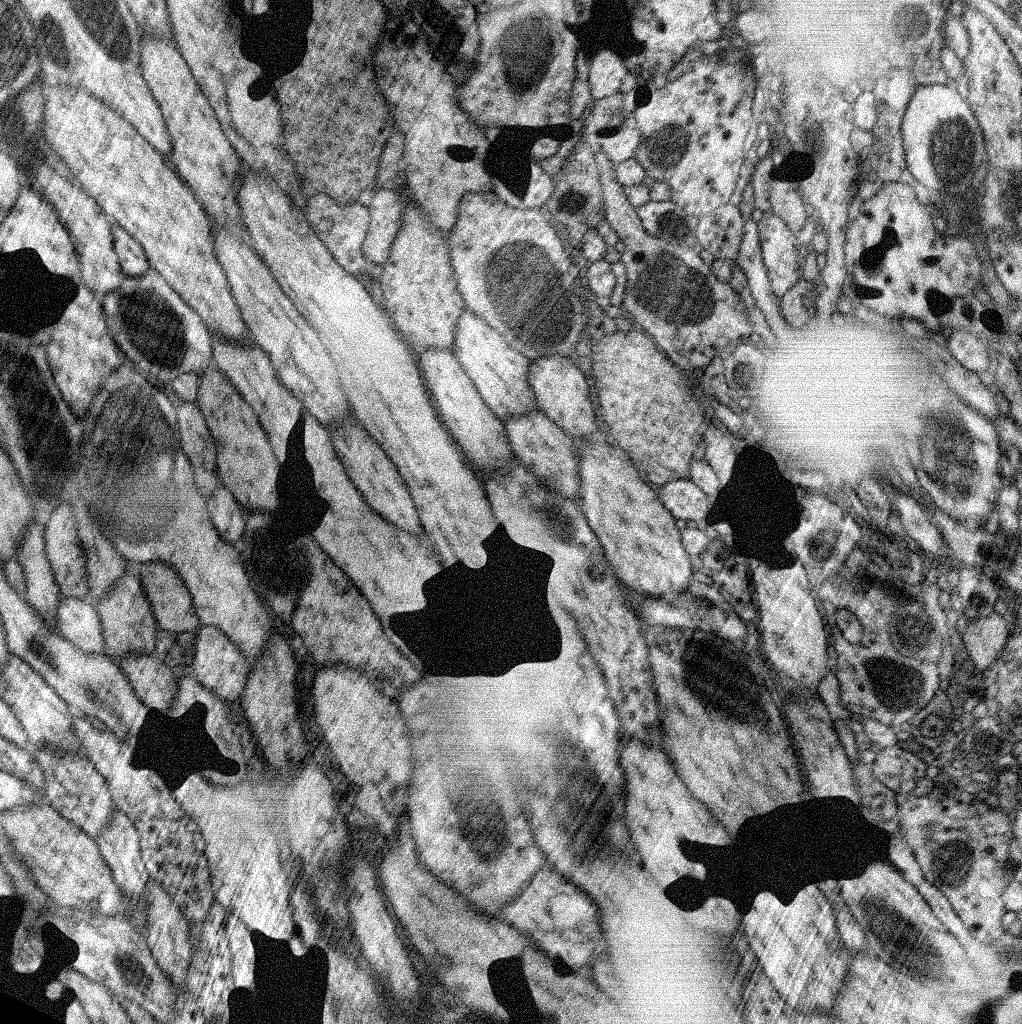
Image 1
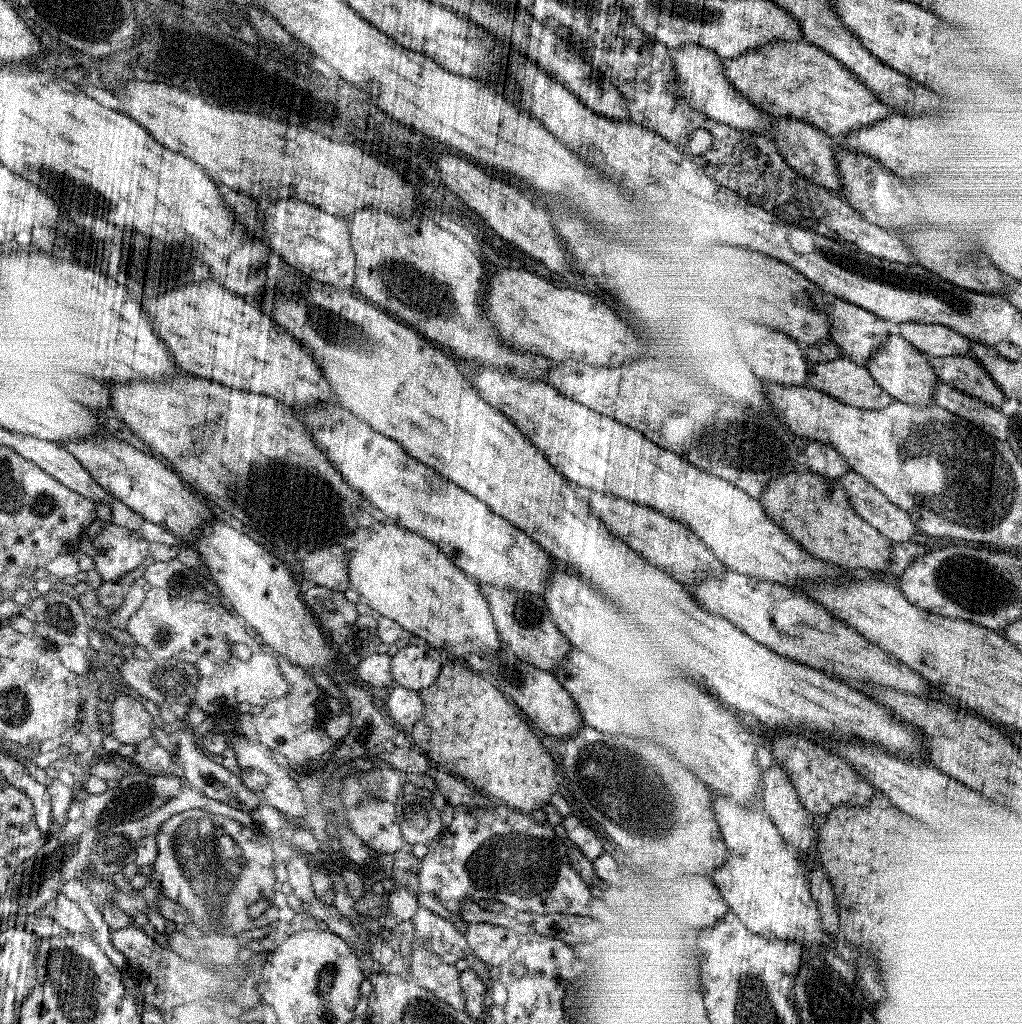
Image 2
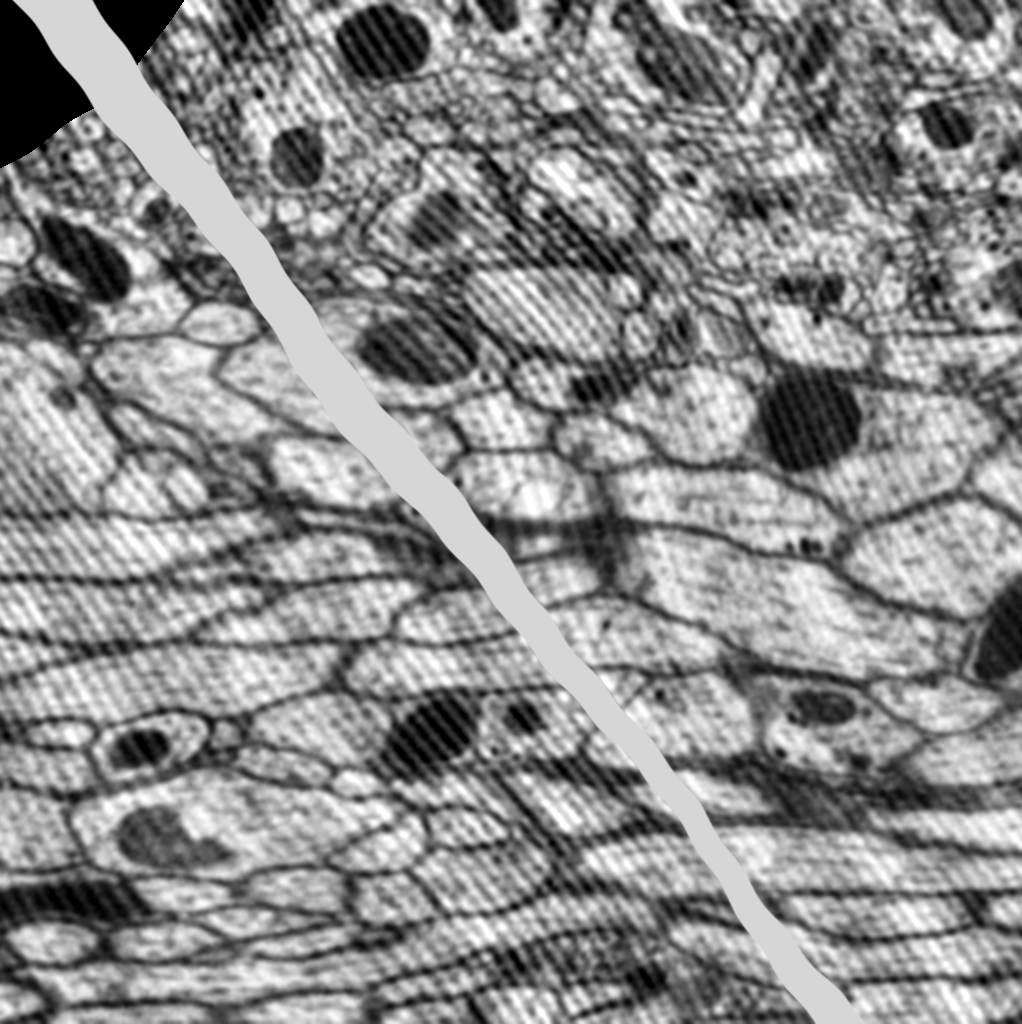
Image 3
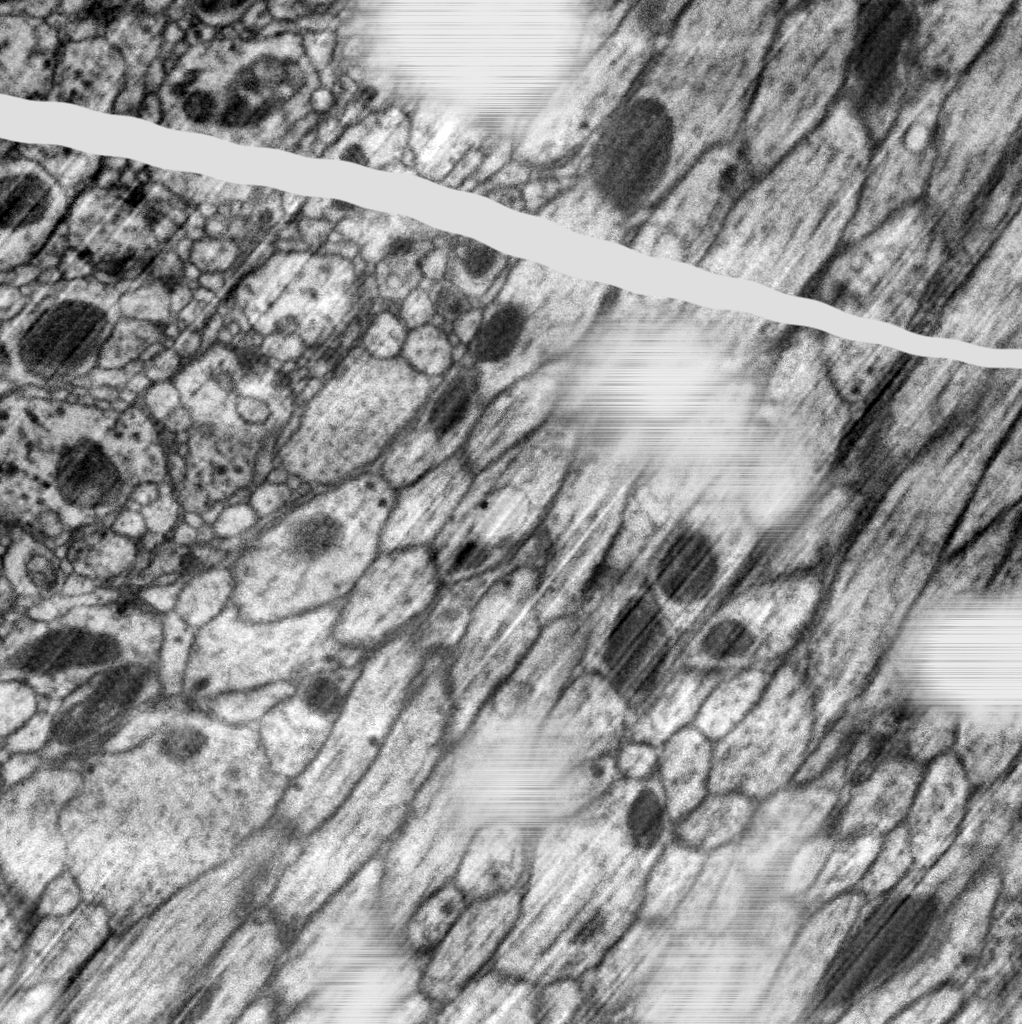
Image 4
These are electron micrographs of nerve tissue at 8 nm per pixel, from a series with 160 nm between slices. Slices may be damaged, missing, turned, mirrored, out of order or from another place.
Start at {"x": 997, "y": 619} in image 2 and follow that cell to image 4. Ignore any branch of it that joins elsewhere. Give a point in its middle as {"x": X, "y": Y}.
{"x": 495, "y": 857}

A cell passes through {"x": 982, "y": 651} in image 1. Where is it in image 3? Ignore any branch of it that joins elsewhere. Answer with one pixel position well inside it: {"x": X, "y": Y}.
{"x": 810, "y": 158}

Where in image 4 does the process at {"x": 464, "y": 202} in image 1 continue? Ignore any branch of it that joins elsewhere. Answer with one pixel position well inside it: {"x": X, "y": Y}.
{"x": 315, "y": 554}

